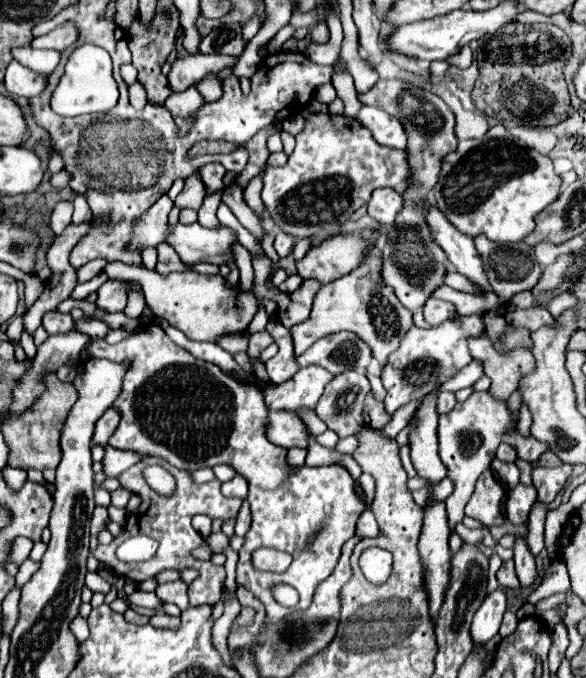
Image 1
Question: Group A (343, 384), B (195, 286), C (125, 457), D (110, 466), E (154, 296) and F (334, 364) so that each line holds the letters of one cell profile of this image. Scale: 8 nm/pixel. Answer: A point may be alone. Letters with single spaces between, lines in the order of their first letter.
A
B E
C D
F

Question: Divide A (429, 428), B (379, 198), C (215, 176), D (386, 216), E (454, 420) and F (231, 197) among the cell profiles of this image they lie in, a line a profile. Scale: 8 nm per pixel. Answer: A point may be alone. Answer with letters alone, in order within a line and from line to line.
A
B D
C
E
F

